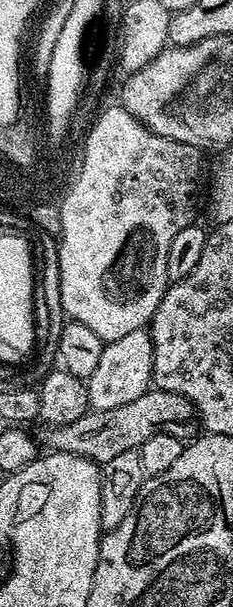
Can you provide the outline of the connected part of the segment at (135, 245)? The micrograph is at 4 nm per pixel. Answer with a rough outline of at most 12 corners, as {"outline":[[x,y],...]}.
{"outline":[[121,104],[65,190],[58,290],[103,343],[146,329],[196,221],[199,146]]}

